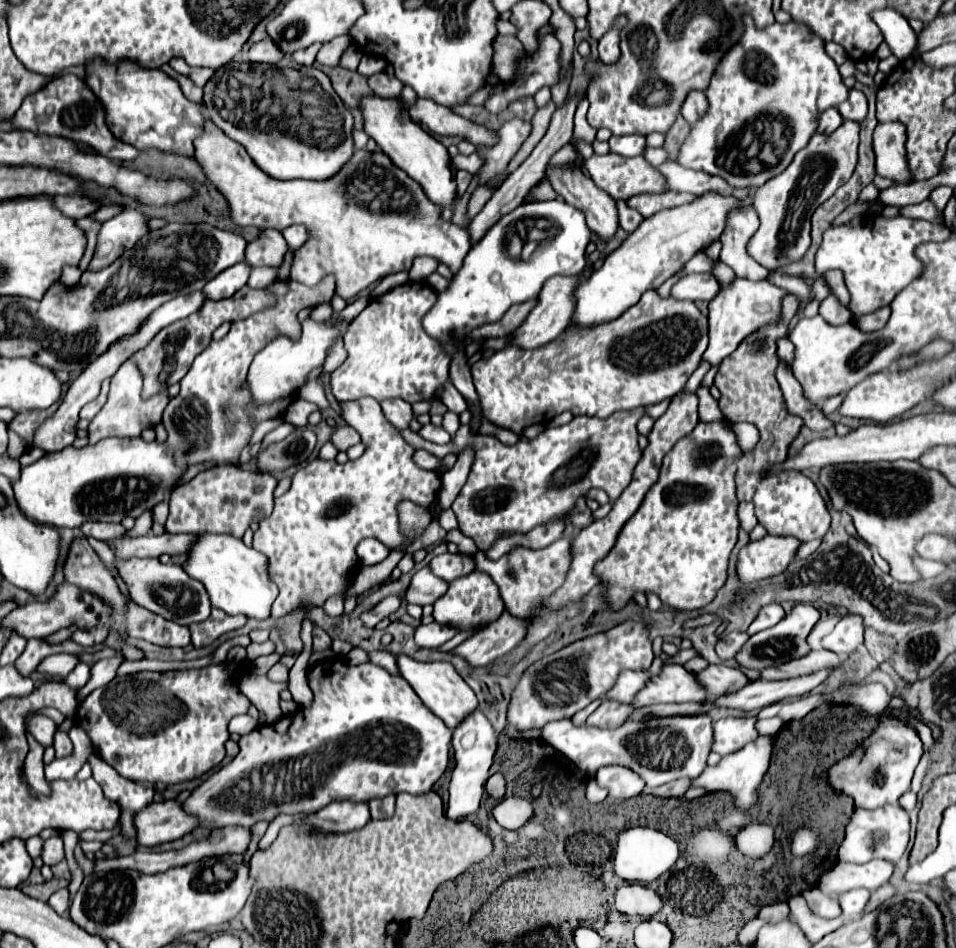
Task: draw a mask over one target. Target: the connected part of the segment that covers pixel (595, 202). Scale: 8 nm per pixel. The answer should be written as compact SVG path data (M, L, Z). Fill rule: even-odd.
M549 166L545 170L545 176L549 178L549 182L553 184L553 188L557 190L557 194L571 206L575 206L577 210L583 210L585 218L587 218L587 226L599 236L599 238L609 238L615 234L617 226L619 226L619 216L617 216L617 206L615 200L599 190L595 186L595 182L591 182L589 176L585 176L577 166Z

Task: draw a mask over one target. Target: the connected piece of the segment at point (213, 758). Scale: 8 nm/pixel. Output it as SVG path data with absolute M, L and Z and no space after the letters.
M223 662L191 670L115 676L77 706L75 724L87 732L99 758L127 780L177 784L199 778L221 764L229 720L251 706L227 682L233 670L229 662Z

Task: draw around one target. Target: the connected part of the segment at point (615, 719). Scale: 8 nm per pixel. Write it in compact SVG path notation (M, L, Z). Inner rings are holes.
M605 700L589 718L587 724L595 728L615 728L627 722L627 718L633 716L633 708L629 704Z

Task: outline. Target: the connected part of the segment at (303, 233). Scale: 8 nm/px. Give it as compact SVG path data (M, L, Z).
M289 226L289 228L283 230L283 236L285 236L289 248L295 250L297 246L301 246L301 244L305 242L305 238L307 238L307 230L305 230L305 226Z

